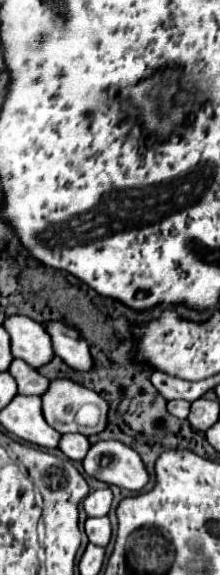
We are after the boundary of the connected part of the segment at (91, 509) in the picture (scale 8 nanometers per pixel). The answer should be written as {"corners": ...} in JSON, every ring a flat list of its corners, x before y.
{"corners":[[101,489,101,491,89,493,83,501,83,509,89,517,107,515,109,509,111,509,111,489]]}

